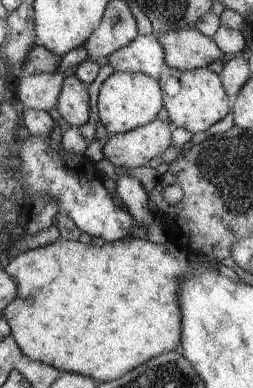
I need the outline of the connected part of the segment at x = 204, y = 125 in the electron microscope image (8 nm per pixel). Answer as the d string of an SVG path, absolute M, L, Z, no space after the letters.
M207 67L190 71L168 68L165 70L165 76L162 101L169 115L169 122L173 122L175 126L186 128L194 135L196 132L207 131L232 110L232 102L220 76Z

